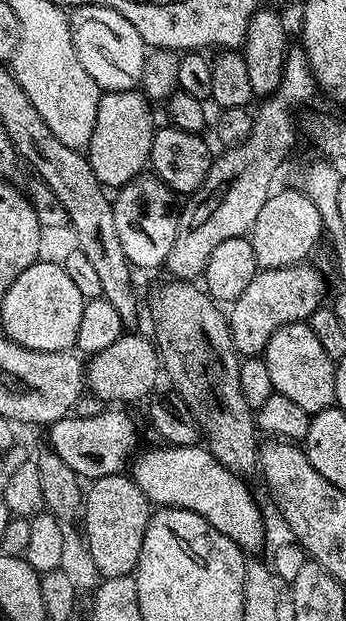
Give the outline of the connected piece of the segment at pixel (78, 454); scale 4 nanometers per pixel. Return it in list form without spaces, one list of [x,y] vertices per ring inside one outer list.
[[[97,412],[94,416],[85,417],[77,415],[67,415],[48,425],[48,446],[77,476],[86,481],[124,473],[138,451],[137,428],[132,418],[125,412]]]

